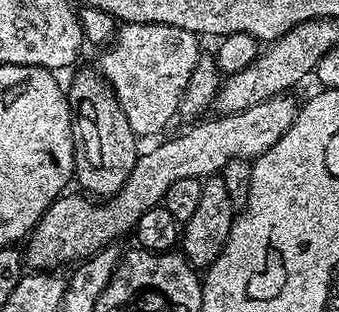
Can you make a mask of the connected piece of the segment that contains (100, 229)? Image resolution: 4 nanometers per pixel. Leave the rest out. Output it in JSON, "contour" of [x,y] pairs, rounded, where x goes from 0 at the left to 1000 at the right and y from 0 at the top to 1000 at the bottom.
{"contour":[[[858,301],[808,308],[782,327],[758,327],[758,340],[735,340],[735,353],[673,372],[637,369],[634,385],[599,378],[566,394],[519,449],[493,449],[413,494],[392,551],[369,571],[369,596],[357,596],[339,628],[295,641],[245,622],[168,631],[86,747],[80,808],[74,795],[77,856],[91,865],[162,865],[177,856],[171,846],[195,833],[251,833],[316,782],[348,772],[360,744],[383,747],[428,673],[472,663],[487,609],[499,609],[510,583],[525,583],[531,571],[596,580],[608,567],[649,561],[687,510],[740,519],[782,494],[782,481],[794,481],[794,468],[805,468],[805,455],[817,455],[853,404],[864,404],[885,353],[864,311]]]}

